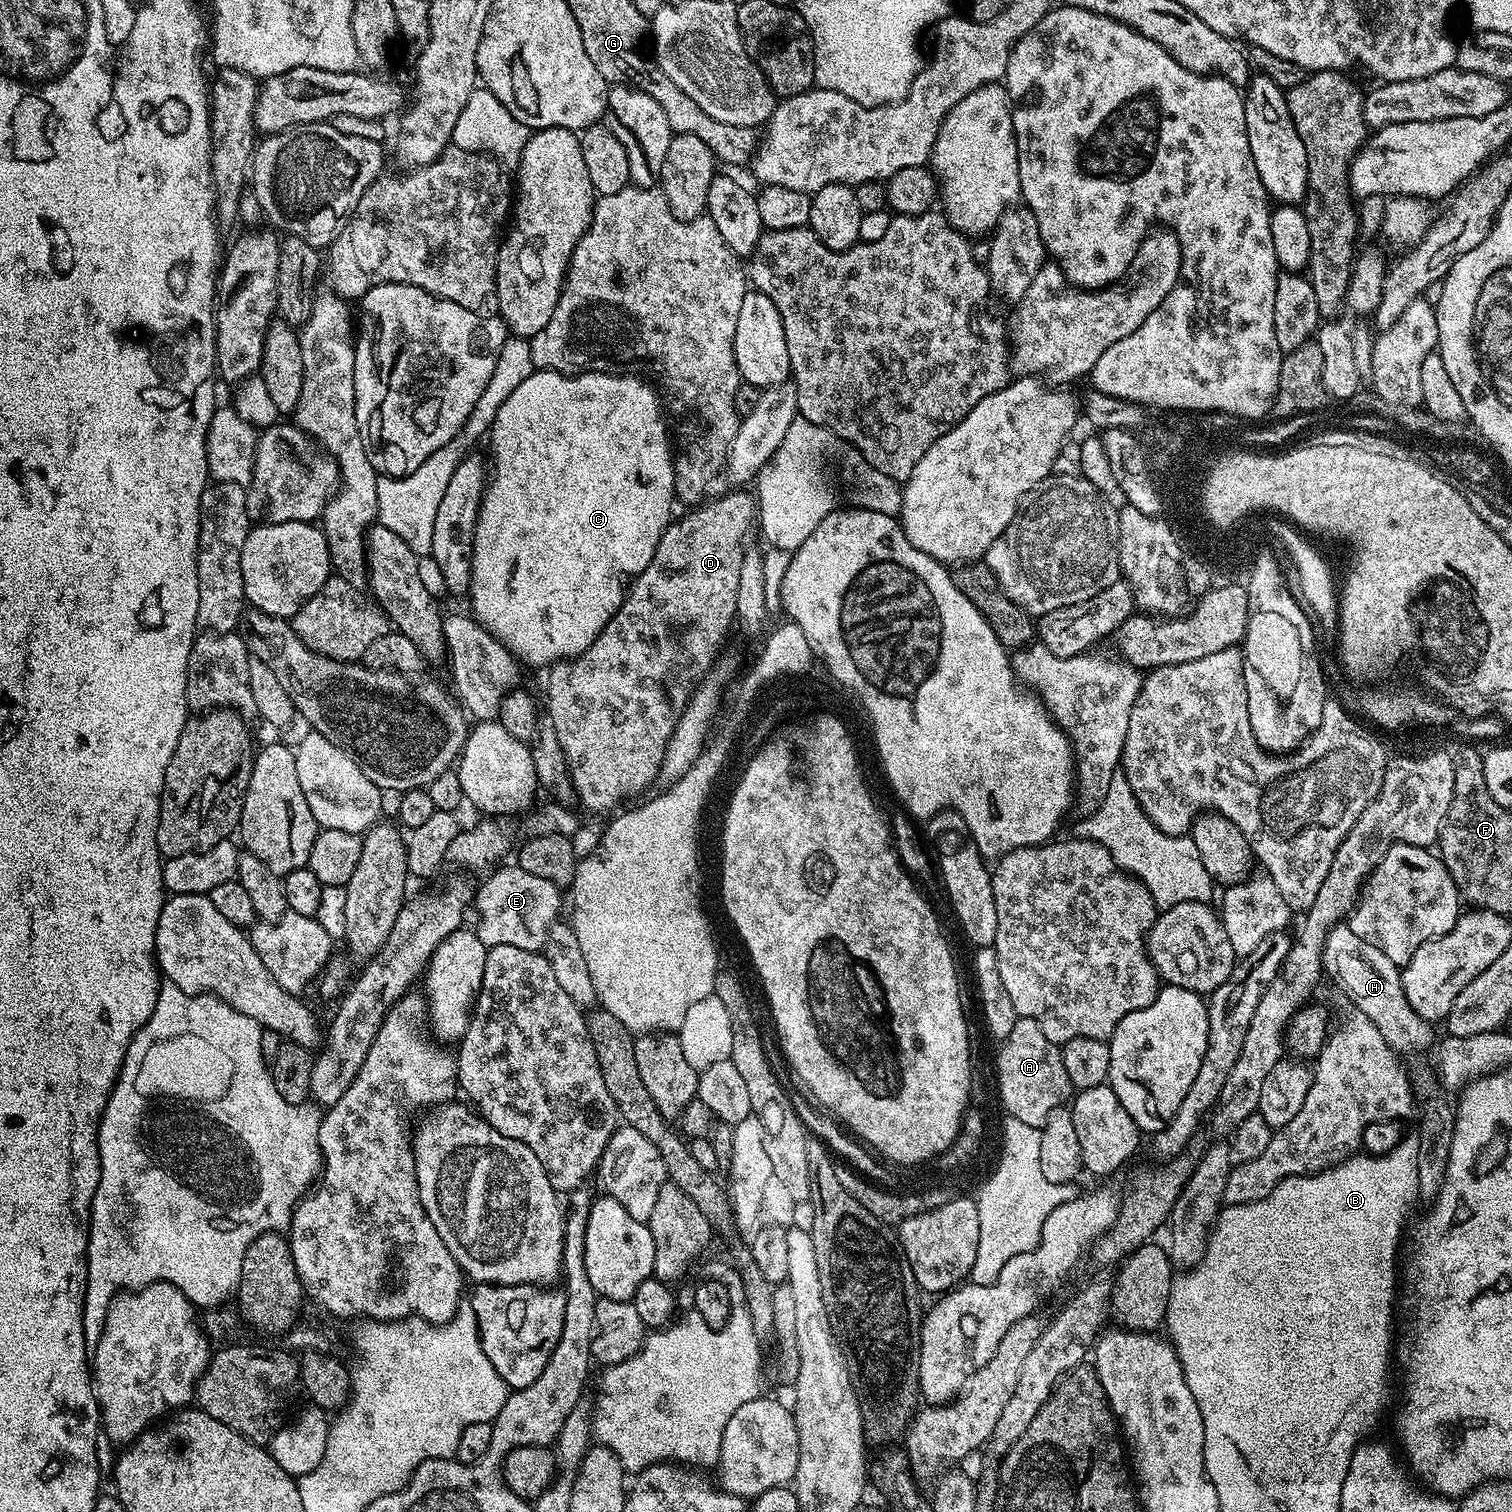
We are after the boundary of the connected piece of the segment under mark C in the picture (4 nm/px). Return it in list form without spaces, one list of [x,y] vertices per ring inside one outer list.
[[[536,370],[515,387],[494,418],[490,431],[490,475],[474,530],[470,612],[482,627],[496,636],[523,665],[526,663],[543,669],[555,664],[557,660],[581,656],[608,625],[612,615],[619,610],[626,595],[626,581],[639,576],[642,570],[646,570],[646,566],[650,566],[654,550],[658,550],[658,542],[670,523],[668,500],[677,499],[676,461],[670,428],[664,425],[666,412],[662,407],[661,397],[647,379],[644,381],[636,376],[620,375],[616,372],[581,372],[572,375],[555,370]]]

